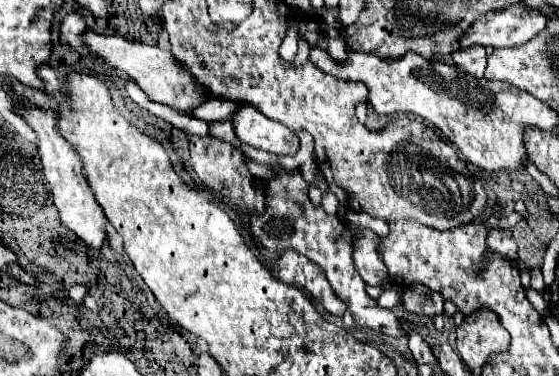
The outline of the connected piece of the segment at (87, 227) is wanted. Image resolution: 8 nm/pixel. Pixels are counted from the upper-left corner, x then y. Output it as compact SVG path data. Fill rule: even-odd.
M26 106L26 110L18 110L18 114L34 128L38 136L38 152L42 158L44 176L50 184L50 194L52 194L54 206L60 212L60 220L72 232L76 232L76 236L82 238L88 246L100 250L102 244L106 242L104 210L98 206L94 192L90 190L90 184L86 182L78 152L70 146L70 142L66 142L66 138L58 134L58 114L54 114L54 110L38 110L36 106Z

